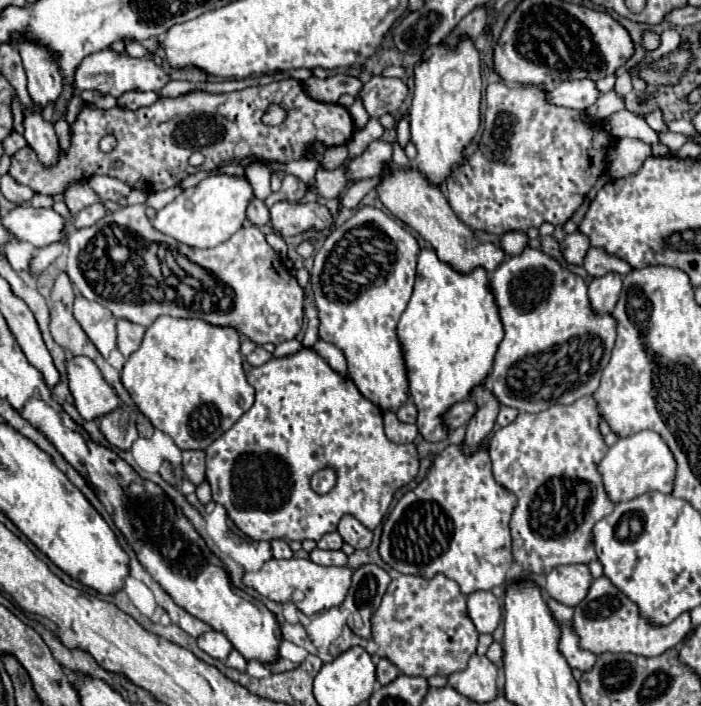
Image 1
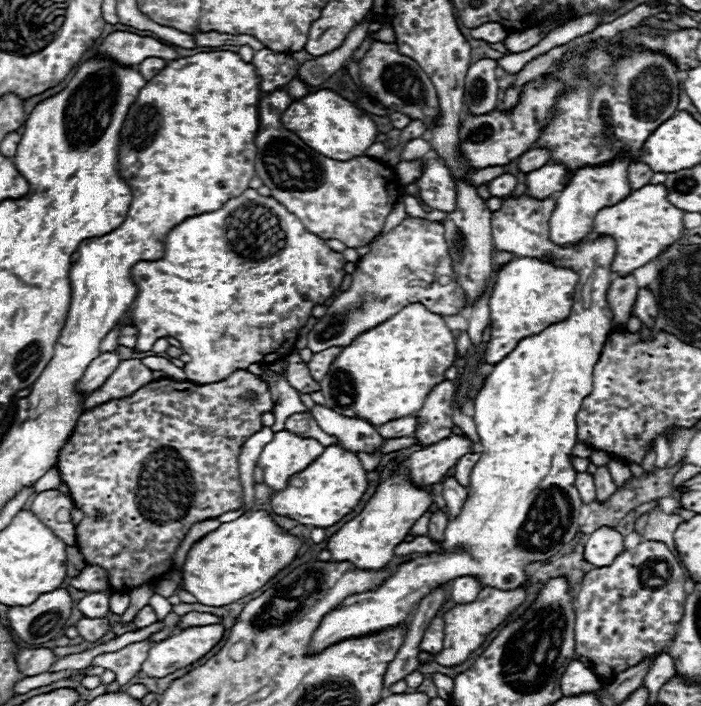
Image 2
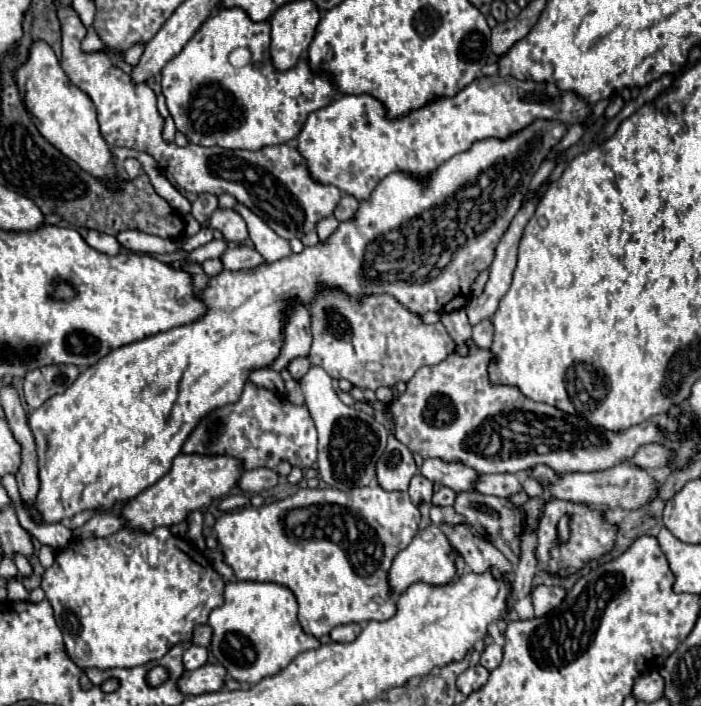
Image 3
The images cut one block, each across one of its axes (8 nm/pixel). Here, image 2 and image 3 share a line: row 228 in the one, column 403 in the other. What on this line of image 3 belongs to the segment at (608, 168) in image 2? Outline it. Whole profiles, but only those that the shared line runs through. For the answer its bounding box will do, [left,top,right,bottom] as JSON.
[390,524,456,594]

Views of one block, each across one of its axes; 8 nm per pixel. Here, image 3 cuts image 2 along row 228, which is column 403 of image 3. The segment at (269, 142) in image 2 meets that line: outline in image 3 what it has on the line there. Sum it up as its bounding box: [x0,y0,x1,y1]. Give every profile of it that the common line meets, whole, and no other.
[288,288,456,388]

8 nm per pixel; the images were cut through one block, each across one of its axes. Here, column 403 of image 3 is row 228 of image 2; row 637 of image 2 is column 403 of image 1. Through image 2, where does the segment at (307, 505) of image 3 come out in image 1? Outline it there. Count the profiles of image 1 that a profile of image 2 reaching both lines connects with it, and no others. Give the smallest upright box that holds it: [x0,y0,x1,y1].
[396,248,504,442]

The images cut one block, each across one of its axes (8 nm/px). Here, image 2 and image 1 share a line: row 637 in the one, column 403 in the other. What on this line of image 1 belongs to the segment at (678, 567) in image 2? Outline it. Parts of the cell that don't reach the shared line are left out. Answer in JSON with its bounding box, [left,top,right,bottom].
[372,576,478,676]

